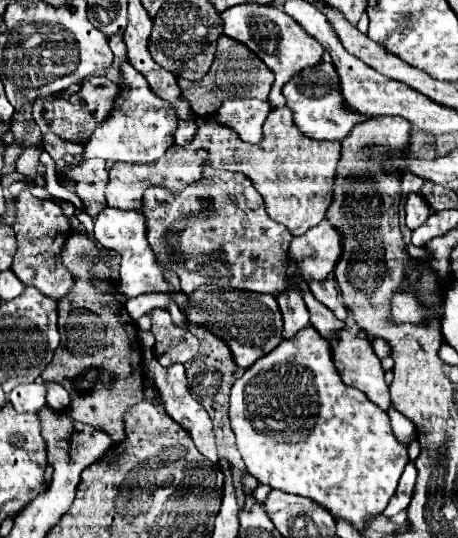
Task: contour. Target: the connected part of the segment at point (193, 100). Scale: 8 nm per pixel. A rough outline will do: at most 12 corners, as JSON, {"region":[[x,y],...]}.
{"region":[[244,43],[216,47],[210,73],[178,79],[194,115],[212,117],[226,99],[266,101],[272,71]]}

